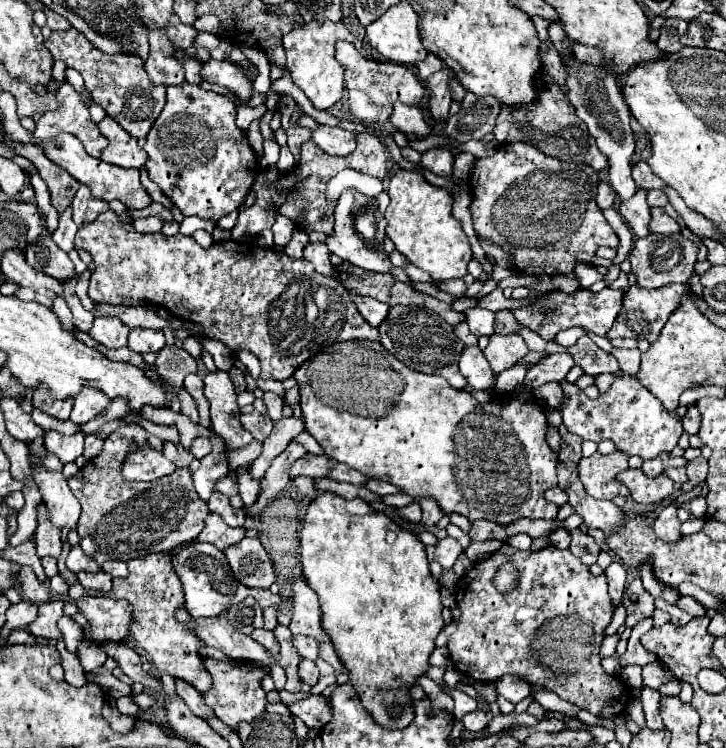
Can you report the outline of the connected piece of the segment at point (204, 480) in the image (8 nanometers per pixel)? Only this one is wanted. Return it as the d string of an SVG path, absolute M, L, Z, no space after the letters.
M213 450L205 458L201 458L201 468L197 472L193 472L193 482L195 482L197 494L203 500L211 498L211 494L215 492L215 484L227 474L229 474L227 458L221 452Z

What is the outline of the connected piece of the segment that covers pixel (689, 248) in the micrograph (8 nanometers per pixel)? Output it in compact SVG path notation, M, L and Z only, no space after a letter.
M681 232L675 234L649 234L647 238L637 238L633 244L633 250L629 254L631 262L631 272L637 276L637 284L643 288L661 288L671 282L681 282L685 284L689 276L693 274L693 266L697 260L697 244L683 238Z

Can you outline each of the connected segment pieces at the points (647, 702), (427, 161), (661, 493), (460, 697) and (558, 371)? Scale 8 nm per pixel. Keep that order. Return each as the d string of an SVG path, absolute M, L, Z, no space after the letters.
M643 688L641 690L641 704L643 704L643 710L645 710L645 718L647 718L647 728L653 728L653 730L659 730L663 728L663 722L659 718L659 698L663 694L653 690L653 688Z
M433 148L421 154L421 164L431 170L437 176L451 176L451 168L453 168L453 154L445 148Z
M627 468L619 474L619 482L625 484L631 492L631 498L639 504L653 504L663 498L669 498L673 492L673 482L659 474L659 478L647 478L641 468Z
M447 688L447 694L454 700L452 714L455 716L455 719L461 720L464 715L477 709L477 701L460 690L456 688Z
M563 352L563 354L551 354L545 360L541 360L537 366L533 366L527 376L525 376L525 384L529 380L531 388L539 388L545 382L561 382L565 380L565 376L569 374L569 370L575 366L573 356Z

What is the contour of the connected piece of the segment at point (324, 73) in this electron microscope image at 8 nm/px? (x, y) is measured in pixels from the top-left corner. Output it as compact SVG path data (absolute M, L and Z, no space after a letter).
M311 20L309 24L299 24L295 30L283 36L283 46L287 52L287 68L291 70L293 82L305 92L305 96L313 102L317 110L327 110L333 106L341 94L343 94L343 66L335 60L335 42L347 40L351 44L357 44L355 36L345 28L343 22L331 22L325 24Z

